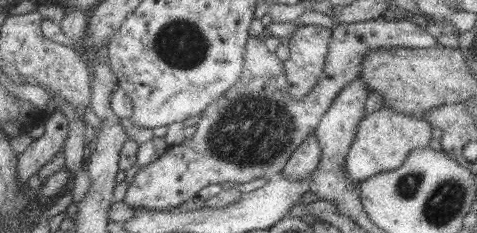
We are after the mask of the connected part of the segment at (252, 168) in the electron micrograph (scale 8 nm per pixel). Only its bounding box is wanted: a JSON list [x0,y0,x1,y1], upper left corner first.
[122,16,437,211]

